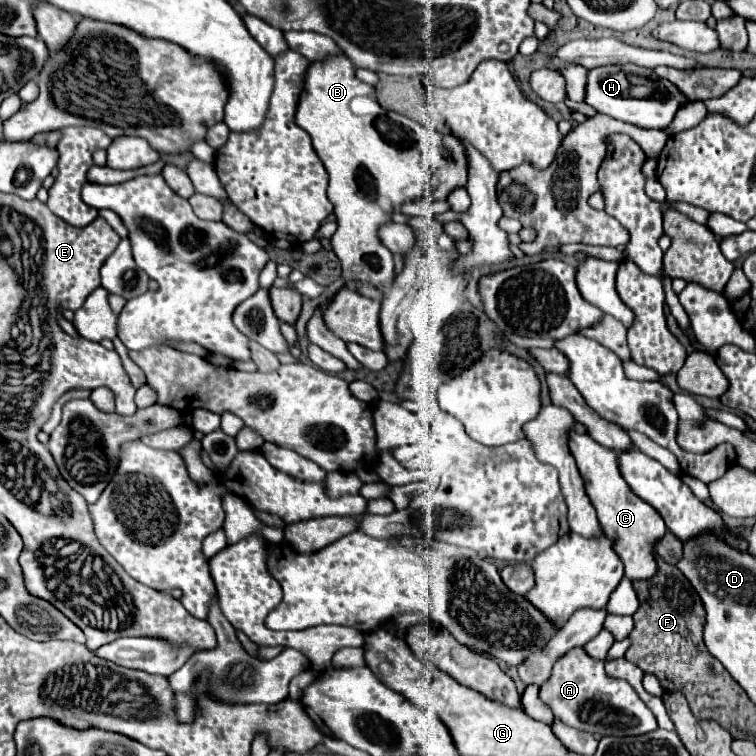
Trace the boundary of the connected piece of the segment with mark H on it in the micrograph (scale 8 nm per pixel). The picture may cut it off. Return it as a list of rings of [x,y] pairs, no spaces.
[[[636,64],[600,66],[588,72],[586,104],[594,106],[600,114],[612,116],[616,120],[640,128],[660,128],[660,130],[668,128],[668,124],[672,124],[672,120],[676,118],[676,108],[680,108],[680,104],[686,102],[688,98],[684,98],[682,92],[670,80],[664,80],[656,76],[652,70],[644,70]]]

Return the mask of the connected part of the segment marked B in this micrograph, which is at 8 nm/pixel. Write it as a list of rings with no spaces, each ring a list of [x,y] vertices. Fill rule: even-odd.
[[[334,56],[334,58],[328,58],[324,62],[312,62],[312,66],[308,68],[308,76],[306,76],[306,84],[304,84],[304,92],[300,96],[300,102],[298,102],[298,112],[296,112],[296,124],[300,128],[304,128],[310,138],[312,138],[312,146],[316,150],[316,154],[320,156],[320,160],[324,162],[324,168],[326,172],[330,174],[330,186],[328,186],[328,198],[330,202],[334,204],[334,216],[336,216],[336,224],[338,224],[338,230],[334,232],[332,236],[332,248],[336,252],[336,256],[340,258],[340,264],[342,264],[342,276],[346,280],[364,280],[376,288],[380,288],[382,284],[386,282],[392,282],[394,280],[394,260],[392,260],[392,252],[388,252],[388,248],[384,248],[384,244],[380,242],[378,238],[378,228],[382,228],[384,224],[390,224],[392,222],[392,214],[398,212],[398,208],[406,202],[412,202],[412,200],[422,200],[422,198],[432,198],[432,200],[446,200],[450,196],[450,192],[454,192],[456,188],[462,188],[466,186],[468,182],[468,172],[470,172],[470,164],[468,164],[468,156],[466,156],[466,148],[462,144],[460,138],[456,138],[452,132],[428,132],[418,120],[412,120],[408,116],[402,116],[398,112],[385,111],[377,101],[375,88],[372,88],[370,84],[364,84],[360,82],[356,76],[354,76],[354,64],[346,58],[346,56]]]

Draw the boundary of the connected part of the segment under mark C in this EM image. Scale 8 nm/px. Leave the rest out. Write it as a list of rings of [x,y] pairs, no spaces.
[[[572,430],[570,452],[578,464],[580,476],[586,486],[586,494],[592,506],[598,510],[598,522],[602,530],[616,540],[614,550],[618,552],[620,560],[626,566],[626,576],[630,580],[652,580],[654,574],[658,572],[654,556],[656,540],[660,540],[660,536],[668,532],[662,516],[630,490],[630,486],[626,484],[626,480],[618,470],[618,454],[614,450],[608,450],[598,442],[594,442],[590,436],[580,436]]]

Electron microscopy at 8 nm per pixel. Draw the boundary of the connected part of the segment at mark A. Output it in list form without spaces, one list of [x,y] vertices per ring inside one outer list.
[[[584,648],[566,652],[552,666],[552,676],[540,686],[540,700],[552,708],[554,716],[564,724],[600,736],[638,736],[658,728],[656,718],[638,698],[626,680],[612,680],[604,672],[604,662],[592,660]]]

